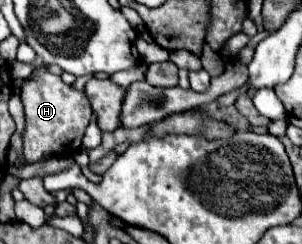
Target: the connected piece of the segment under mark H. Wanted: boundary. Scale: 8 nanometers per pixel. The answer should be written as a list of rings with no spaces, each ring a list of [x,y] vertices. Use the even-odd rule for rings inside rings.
[[[36,68],[36,76],[22,86],[22,104],[26,112],[24,124],[24,158],[28,164],[42,160],[44,156],[72,156],[82,146],[82,136],[90,124],[90,102],[84,92],[64,84],[60,76]]]

